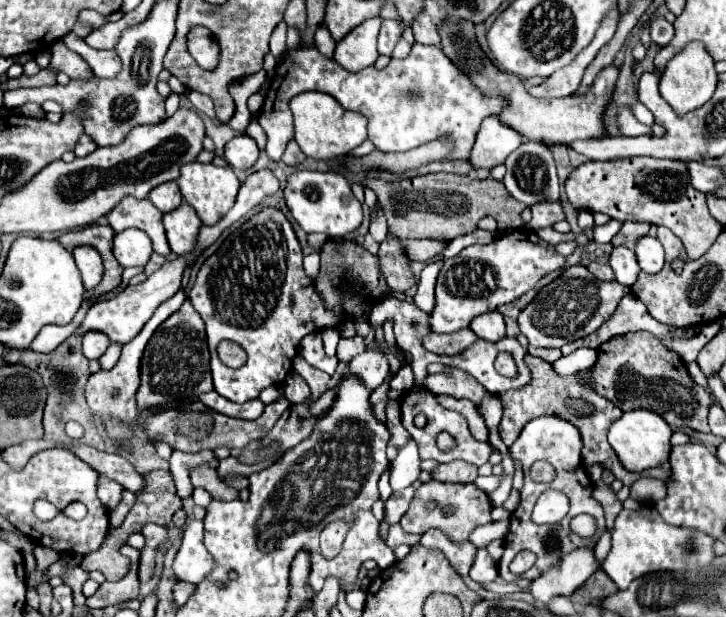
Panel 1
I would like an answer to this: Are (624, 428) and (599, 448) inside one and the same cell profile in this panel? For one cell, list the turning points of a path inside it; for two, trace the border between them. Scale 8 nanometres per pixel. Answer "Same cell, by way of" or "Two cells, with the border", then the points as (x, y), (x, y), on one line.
Two cells, with the border (623, 413), (622, 417), (610, 426), (607, 439), (616, 453), (617, 459), (620, 459), (622, 466), (626, 470), (633, 473), (643, 473)

